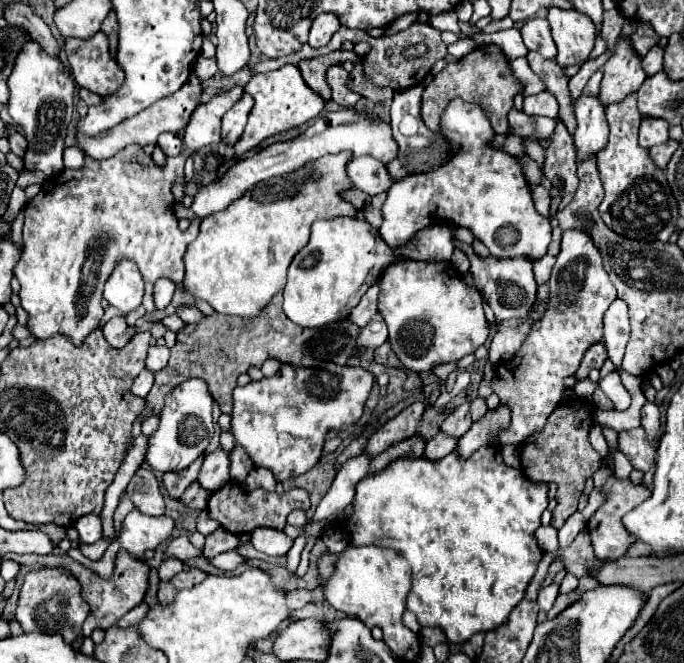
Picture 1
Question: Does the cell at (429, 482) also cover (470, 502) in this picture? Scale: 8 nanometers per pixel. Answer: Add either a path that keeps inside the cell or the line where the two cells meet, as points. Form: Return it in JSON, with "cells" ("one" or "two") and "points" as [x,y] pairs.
{"cells":"one","points":[[470,501]]}

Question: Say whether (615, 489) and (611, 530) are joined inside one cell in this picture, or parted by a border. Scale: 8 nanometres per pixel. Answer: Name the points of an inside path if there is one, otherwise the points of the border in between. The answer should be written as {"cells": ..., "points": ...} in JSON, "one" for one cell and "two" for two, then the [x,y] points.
{"cells":"one","points":[[622,510],[613,525]]}

